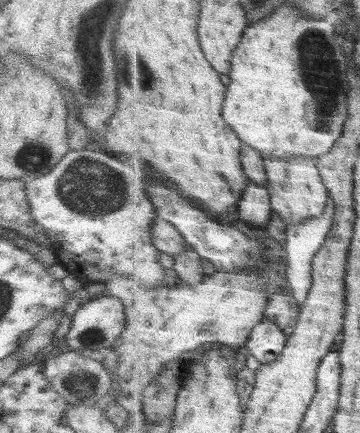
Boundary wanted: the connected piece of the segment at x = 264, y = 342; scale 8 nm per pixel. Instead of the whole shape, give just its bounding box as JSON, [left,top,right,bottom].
[245,318,290,364]

